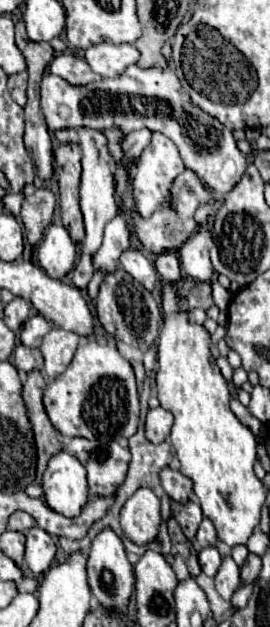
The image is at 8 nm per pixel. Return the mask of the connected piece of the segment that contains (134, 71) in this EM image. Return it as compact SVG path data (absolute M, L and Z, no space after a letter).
M129 66L117 78L101 78L85 86L73 86L61 76L45 74L41 82L41 110L45 114L49 130L53 132L83 126L97 130L117 128L123 134L141 128L157 130L177 144L183 164L219 194L227 194L229 190L233 190L247 168L245 156L235 146L233 132L221 122L215 124L215 118L195 108L187 100L187 96L183 100L175 72L161 70L159 66Z

